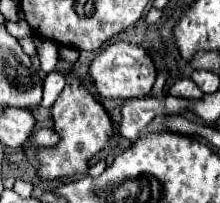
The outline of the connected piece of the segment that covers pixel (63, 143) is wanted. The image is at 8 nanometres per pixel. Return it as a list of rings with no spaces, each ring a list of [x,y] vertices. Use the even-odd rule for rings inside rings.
[[[73,71],[65,73],[65,87],[51,107],[51,119],[53,119],[55,131],[59,133],[59,143],[53,147],[39,147],[35,151],[35,157],[39,161],[37,175],[45,181],[85,175],[89,169],[89,165],[87,165],[89,159],[95,157],[99,151],[103,151],[107,147],[109,139],[115,135],[109,113],[89,93],[89,89],[83,83],[79,83],[79,79]]]

